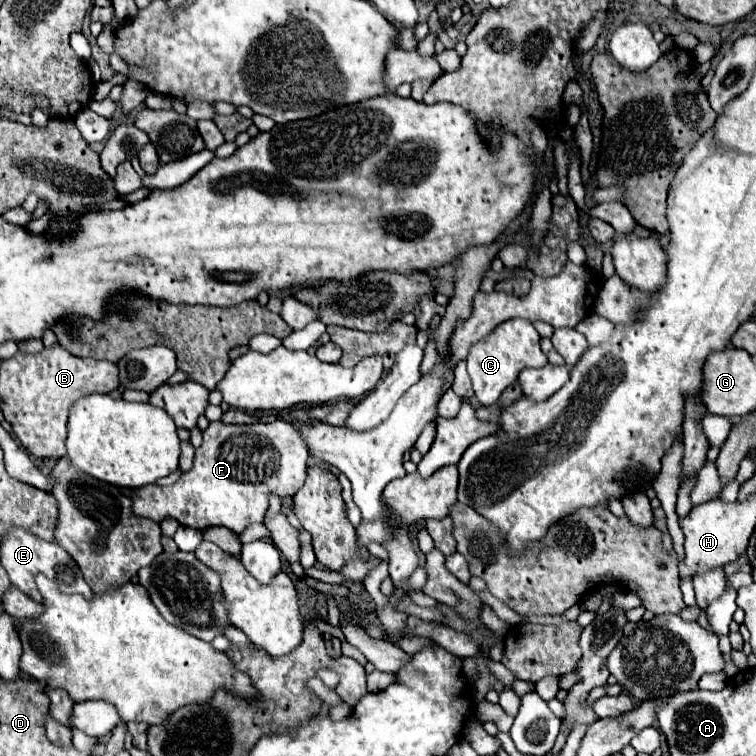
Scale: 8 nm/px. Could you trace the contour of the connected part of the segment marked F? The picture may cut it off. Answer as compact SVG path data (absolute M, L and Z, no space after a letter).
M211 422L203 432L203 444L195 450L195 464L171 486L143 486L133 490L133 512L141 518L161 522L175 518L181 526L205 530L225 526L241 534L249 524L263 522L269 508L267 494L277 492L281 498L293 496L305 482L307 444L289 422L227 426Z

